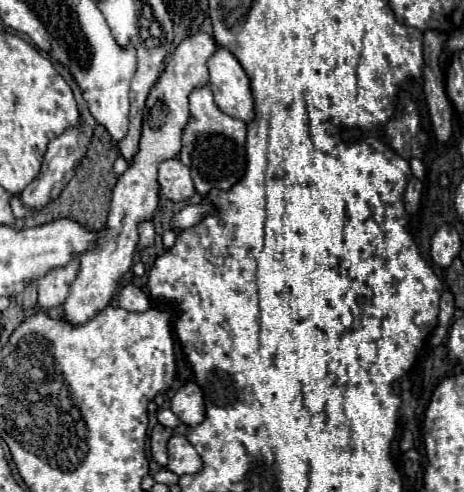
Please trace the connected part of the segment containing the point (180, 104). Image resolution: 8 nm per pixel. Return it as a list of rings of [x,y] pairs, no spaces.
[[[197,32],[195,36],[189,36],[175,48],[171,60],[165,66],[165,72],[161,74],[159,82],[149,94],[145,106],[145,118],[143,118],[143,132],[139,140],[139,152],[135,154],[133,164],[127,168],[125,174],[119,176],[115,184],[107,224],[103,226],[103,230],[99,230],[103,238],[99,238],[99,242],[91,250],[81,254],[79,274],[71,284],[69,296],[63,304],[67,312],[67,322],[79,326],[91,320],[99,310],[103,310],[113,298],[113,294],[117,292],[125,272],[133,266],[133,256],[137,252],[137,242],[139,242],[137,228],[141,222],[153,220],[159,204],[159,182],[157,182],[159,162],[175,158],[179,154],[181,134],[189,120],[187,96],[193,88],[207,84],[209,80],[207,60],[215,50],[217,50],[217,42],[213,40],[213,36],[207,36],[205,32]]]

